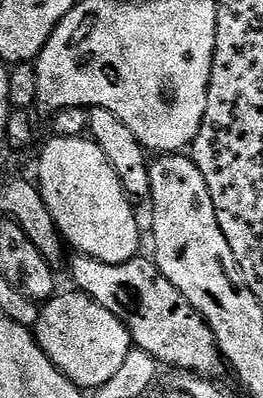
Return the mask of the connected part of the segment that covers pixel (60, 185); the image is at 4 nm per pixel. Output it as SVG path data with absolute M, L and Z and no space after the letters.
M76 135L75 137L53 137L50 143L41 151L41 160L37 163L36 182L39 184L39 190L43 201L47 205L47 209L51 209L51 217L55 221L55 225L61 230L61 238L74 252L86 255L92 259L98 259L104 263L126 263L129 259L138 258L140 249L140 237L142 228L137 228L137 215L133 212L134 200L123 189L123 185L119 181L119 177L115 174L115 169L111 169L111 161L107 161L107 157L103 157L103 149L99 149L99 145L88 137Z

